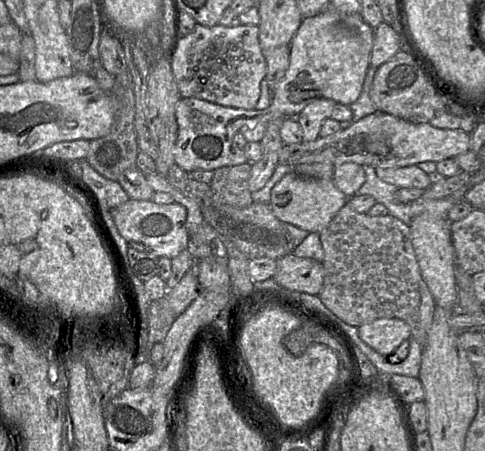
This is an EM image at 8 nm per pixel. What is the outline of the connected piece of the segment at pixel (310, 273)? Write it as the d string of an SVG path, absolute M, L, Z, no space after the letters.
M293 253L277 260L273 279L281 287L297 292L318 295L323 286L324 266L320 261L301 258Z

